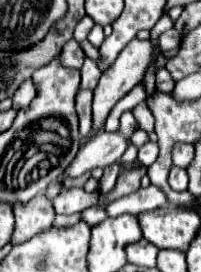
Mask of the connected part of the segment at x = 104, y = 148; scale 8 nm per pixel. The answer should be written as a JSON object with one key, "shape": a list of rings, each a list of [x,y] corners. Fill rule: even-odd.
{"shape":[[[130,110],[124,112],[120,118],[120,130],[114,134],[102,132],[100,136],[88,140],[80,148],[80,152],[76,154],[72,164],[58,176],[56,184],[64,184],[66,178],[78,178],[84,172],[90,172],[94,168],[106,168],[106,166],[118,162],[120,156],[124,154],[124,150],[128,148],[128,140],[136,128],[138,128],[138,122],[132,116],[132,112]]]}

